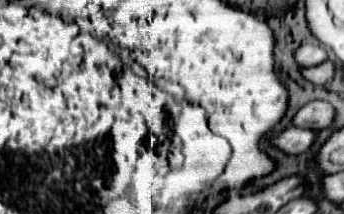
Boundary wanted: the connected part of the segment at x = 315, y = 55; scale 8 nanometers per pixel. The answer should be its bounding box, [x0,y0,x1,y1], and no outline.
[295,45,327,67]

